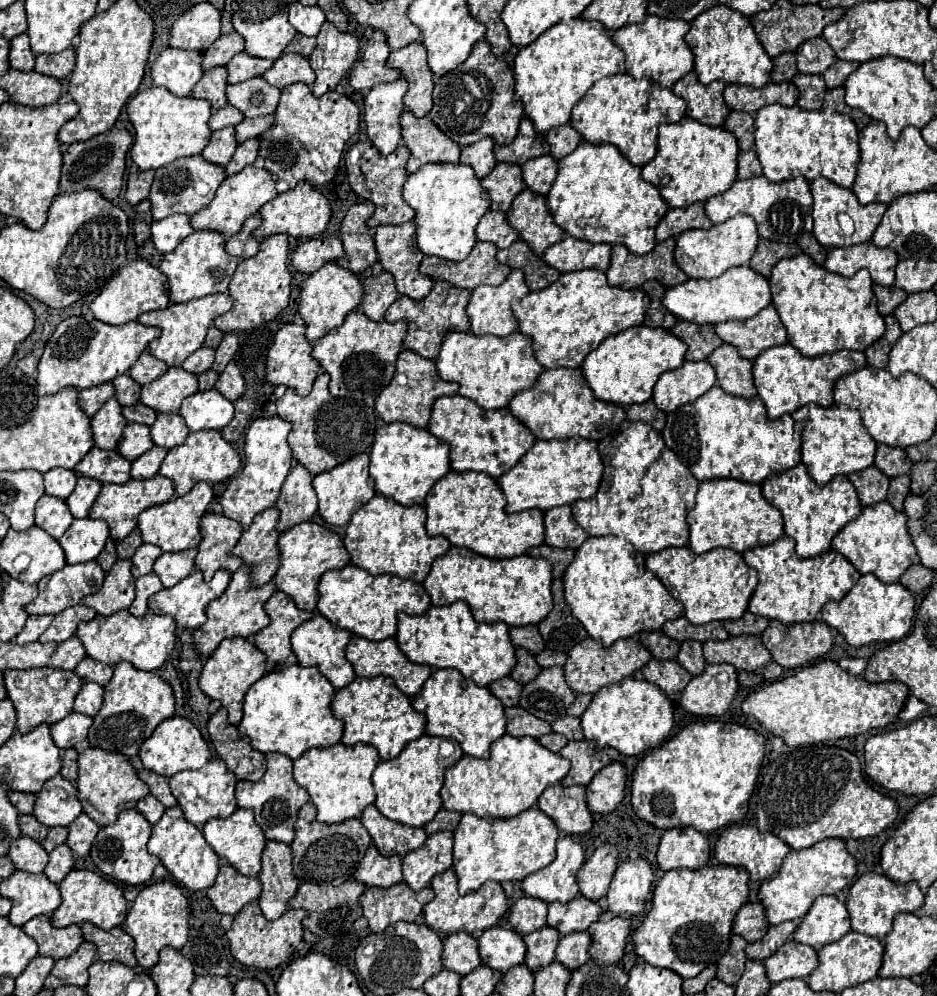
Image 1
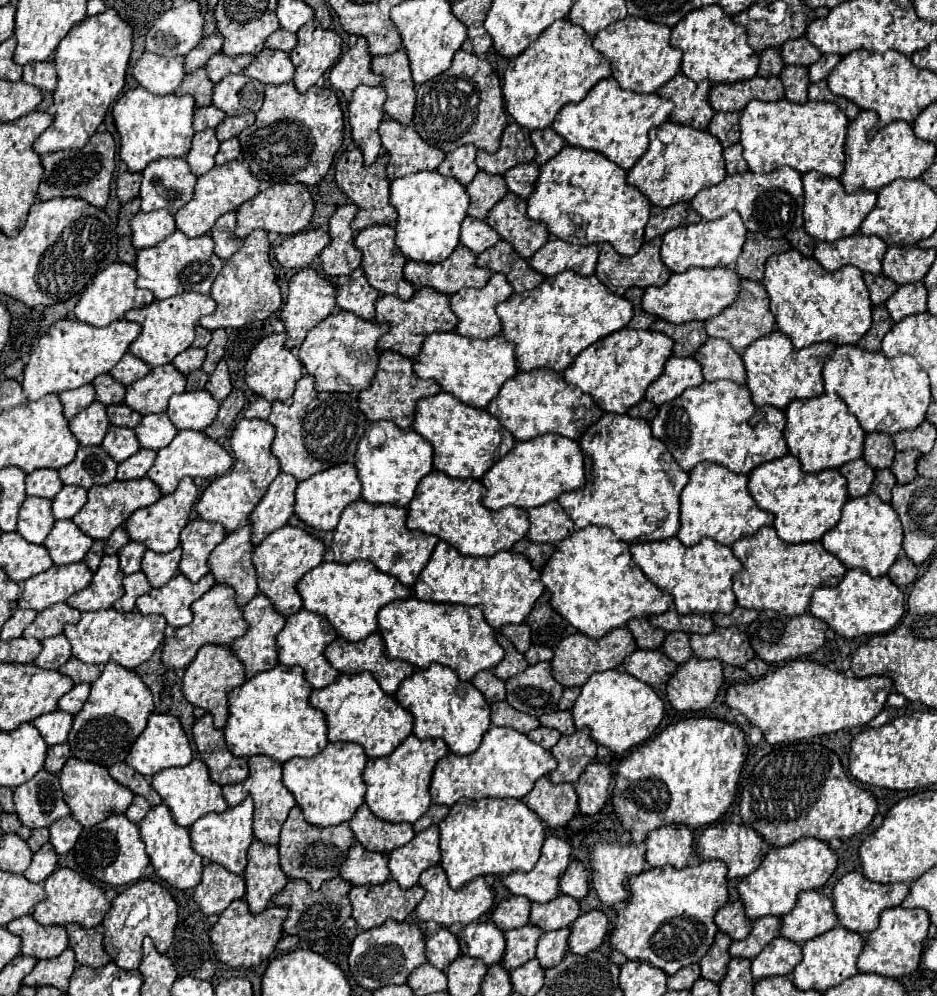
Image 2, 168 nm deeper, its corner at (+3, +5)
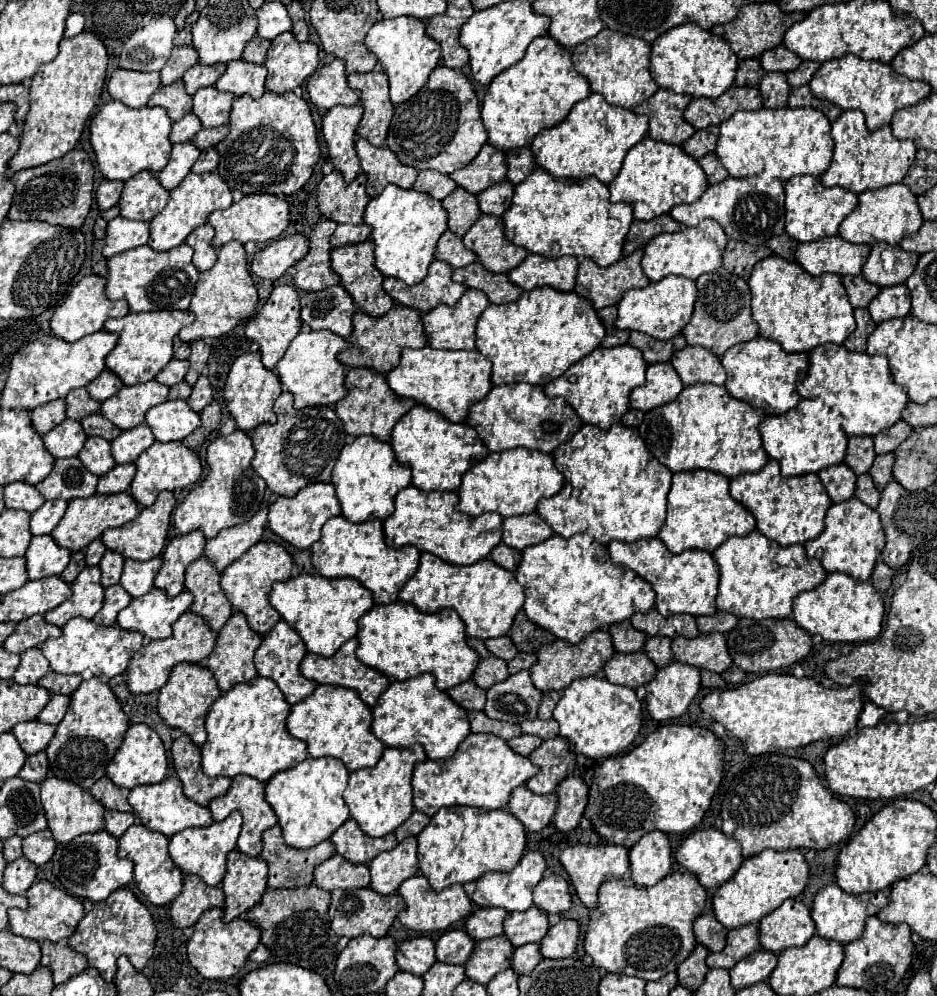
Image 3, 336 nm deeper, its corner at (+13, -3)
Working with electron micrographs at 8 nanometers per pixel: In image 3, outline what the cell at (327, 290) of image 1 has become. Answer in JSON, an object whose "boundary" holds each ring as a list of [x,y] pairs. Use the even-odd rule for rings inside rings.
{"boundary":[[[283,284],[283,286],[277,286],[267,304],[261,308],[261,312],[257,312],[257,316],[253,320],[247,322],[247,328],[245,328],[245,334],[259,342],[259,348],[261,348],[261,356],[263,356],[263,364],[273,370],[277,366],[277,362],[283,358],[285,350],[289,348],[291,340],[301,332],[303,328],[303,322],[301,322],[301,304],[299,304],[299,294],[293,286],[289,284]]]}

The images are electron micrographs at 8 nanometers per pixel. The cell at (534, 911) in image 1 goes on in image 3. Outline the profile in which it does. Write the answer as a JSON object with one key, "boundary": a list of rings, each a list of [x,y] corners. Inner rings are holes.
{"boundary":[[[479,908],[477,912],[473,912],[467,922],[465,922],[465,930],[473,940],[485,940],[485,938],[493,938],[493,936],[501,936],[503,934],[503,922],[505,916],[509,912],[505,912],[503,908]]]}

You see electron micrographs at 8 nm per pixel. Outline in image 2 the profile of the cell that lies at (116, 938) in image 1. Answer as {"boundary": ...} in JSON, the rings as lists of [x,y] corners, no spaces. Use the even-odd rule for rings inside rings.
{"boundary":[[[67,924],[69,948],[75,952],[75,960],[89,968],[101,968],[111,962],[111,956],[103,950],[103,936],[95,928],[79,928],[77,924]]]}

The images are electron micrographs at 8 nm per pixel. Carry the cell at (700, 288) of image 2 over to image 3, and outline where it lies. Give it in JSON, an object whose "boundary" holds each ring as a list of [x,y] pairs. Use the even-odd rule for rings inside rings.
{"boundary":[[[667,276],[661,282],[653,282],[641,290],[625,292],[617,308],[619,316],[615,320],[615,326],[621,330],[637,330],[657,340],[671,340],[681,334],[685,324],[689,324],[695,308],[695,298],[697,286],[693,280],[683,276]]]}

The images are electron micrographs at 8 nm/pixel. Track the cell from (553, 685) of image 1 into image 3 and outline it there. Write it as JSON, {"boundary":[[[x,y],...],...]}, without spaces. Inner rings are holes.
{"boundary":[[[521,670],[487,690],[485,714],[493,720],[521,724],[537,718],[541,698],[543,694],[533,686],[529,670]]]}

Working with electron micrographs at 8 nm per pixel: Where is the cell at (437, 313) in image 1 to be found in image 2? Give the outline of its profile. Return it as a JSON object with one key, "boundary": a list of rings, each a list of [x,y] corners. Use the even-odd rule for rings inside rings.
{"boundary":[[[421,288],[411,300],[399,300],[399,296],[379,296],[375,302],[375,322],[389,324],[389,332],[379,338],[379,350],[393,350],[405,358],[415,360],[423,340],[433,332],[451,332],[457,326],[457,316],[449,308],[449,296],[433,290]]]}

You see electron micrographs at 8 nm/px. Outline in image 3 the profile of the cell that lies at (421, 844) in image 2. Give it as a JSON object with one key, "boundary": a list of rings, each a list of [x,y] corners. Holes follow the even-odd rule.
{"boundary":[[[409,836],[393,850],[381,852],[369,862],[371,888],[379,894],[393,894],[407,878],[419,872],[417,838]]]}

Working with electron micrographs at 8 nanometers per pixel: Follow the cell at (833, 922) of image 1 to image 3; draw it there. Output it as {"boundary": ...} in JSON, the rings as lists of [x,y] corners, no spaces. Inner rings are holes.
{"boundary":[[[785,900],[777,910],[767,914],[759,926],[761,946],[775,954],[805,946],[813,934],[811,910],[801,900]]]}

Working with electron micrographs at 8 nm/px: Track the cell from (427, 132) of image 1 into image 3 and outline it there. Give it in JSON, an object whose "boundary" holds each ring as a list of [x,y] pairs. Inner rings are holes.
{"boundary":[[[359,138],[355,144],[361,168],[367,174],[367,194],[375,198],[387,184],[397,184],[401,188],[413,188],[419,170],[401,164],[389,148],[373,146],[369,140]]]}

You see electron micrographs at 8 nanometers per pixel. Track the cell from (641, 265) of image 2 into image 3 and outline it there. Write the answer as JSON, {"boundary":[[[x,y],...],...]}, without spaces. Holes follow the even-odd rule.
{"boundary":[[[635,250],[609,268],[601,268],[591,258],[583,258],[579,262],[575,292],[589,298],[597,310],[617,304],[627,290],[651,284],[641,268],[641,258],[643,250]]]}

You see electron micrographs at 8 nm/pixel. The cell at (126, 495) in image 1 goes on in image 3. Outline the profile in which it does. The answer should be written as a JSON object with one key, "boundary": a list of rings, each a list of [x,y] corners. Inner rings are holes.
{"boundary":[[[129,492],[123,494],[95,494],[91,498],[77,498],[69,502],[69,508],[65,512],[65,516],[61,518],[61,522],[57,524],[57,528],[51,532],[51,536],[65,548],[69,548],[71,552],[83,550],[87,548],[95,538],[99,538],[107,528],[117,528],[123,526],[125,522],[135,520],[135,516],[139,514],[139,504],[135,502],[135,498]]]}

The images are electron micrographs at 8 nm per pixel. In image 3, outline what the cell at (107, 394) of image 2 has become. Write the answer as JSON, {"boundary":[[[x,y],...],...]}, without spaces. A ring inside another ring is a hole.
{"boundary":[[[75,388],[73,392],[69,392],[65,400],[67,400],[67,418],[73,420],[83,420],[85,416],[99,412],[101,408],[101,402],[93,400],[85,388]]]}

